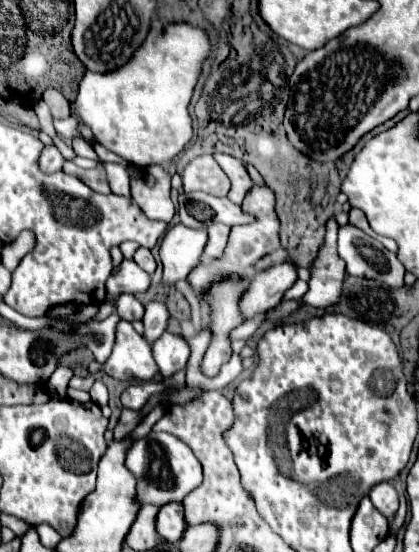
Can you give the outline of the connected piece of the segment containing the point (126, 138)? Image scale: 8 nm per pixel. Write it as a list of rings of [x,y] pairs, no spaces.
[[[169,23],[161,31],[151,29],[145,37],[145,43],[141,43],[141,47],[137,49],[137,55],[133,55],[133,59],[129,59],[125,67],[119,67],[117,71],[109,71],[105,75],[85,71],[83,79],[79,81],[79,95],[75,99],[83,123],[91,127],[97,143],[127,159],[139,171],[145,171],[153,163],[169,163],[193,137],[189,103],[203,63],[209,59],[209,53],[211,39],[203,27],[195,27],[191,23]]]

